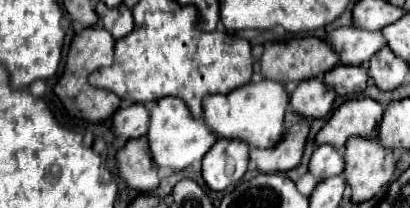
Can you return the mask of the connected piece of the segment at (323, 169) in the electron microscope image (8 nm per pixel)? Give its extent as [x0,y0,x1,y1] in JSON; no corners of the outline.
[310,146,344,182]

